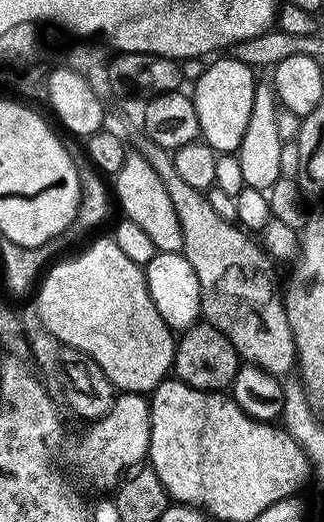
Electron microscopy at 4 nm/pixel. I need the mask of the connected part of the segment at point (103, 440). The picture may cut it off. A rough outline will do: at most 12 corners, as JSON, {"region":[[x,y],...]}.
{"region":[[123,393],[83,435],[95,487],[118,487],[151,450],[151,404]]}

